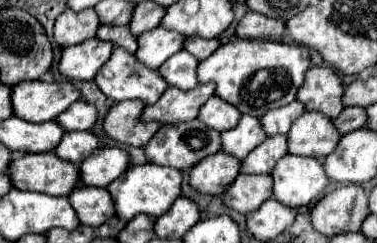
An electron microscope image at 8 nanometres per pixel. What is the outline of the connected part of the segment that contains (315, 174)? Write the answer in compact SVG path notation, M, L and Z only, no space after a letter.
M287 153L281 157L271 171L275 183L273 183L273 197L289 207L303 207L309 205L313 199L317 199L325 187L329 185L329 177L325 175L323 163L317 157L303 157L303 155L291 155Z

